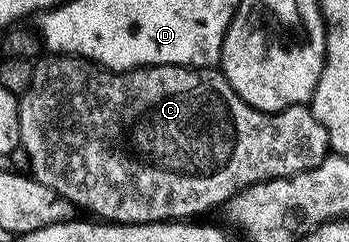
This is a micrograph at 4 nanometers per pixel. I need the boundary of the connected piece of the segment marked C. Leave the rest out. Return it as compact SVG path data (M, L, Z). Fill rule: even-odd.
M53 53L52 55L45 55L41 62L36 66L32 66L29 75L29 84L25 86L23 92L19 97L19 104L17 106L17 122L19 123L19 131L21 132L21 140L19 142L20 148L23 150L25 148L25 153L29 156L29 165L33 170L31 170L32 176L36 180L48 182L50 180L49 173L57 181L62 181L71 192L77 193L77 197L90 209L93 213L98 213L98 218L105 219L108 218L110 222L113 223L124 223L127 225L147 225L154 221L168 221L170 219L183 219L186 218L187 209L191 207L199 207L203 203L207 203L213 199L217 199L221 196L224 198L225 185L237 185L233 187L244 187L246 185L252 185L256 181L266 181L270 177L281 177L285 175L290 175L295 172L302 171L304 169L309 169L315 165L320 164L322 160L326 157L326 154L330 152L329 140L327 139L327 131L323 131L321 124L313 118L312 112L304 104L300 105L288 105L285 108L278 109L274 113L267 113L262 109L256 109L248 105L237 92L231 87L231 83L226 79L224 73L218 71L213 67L194 67L191 65L177 65L177 64L161 64L161 65L142 65L140 69L122 69L120 71L116 69L104 69L102 65L96 65L94 61L89 61L85 57L80 55L70 55L67 53ZM109 185L118 193L121 198L118 201L113 201L109 205Z

